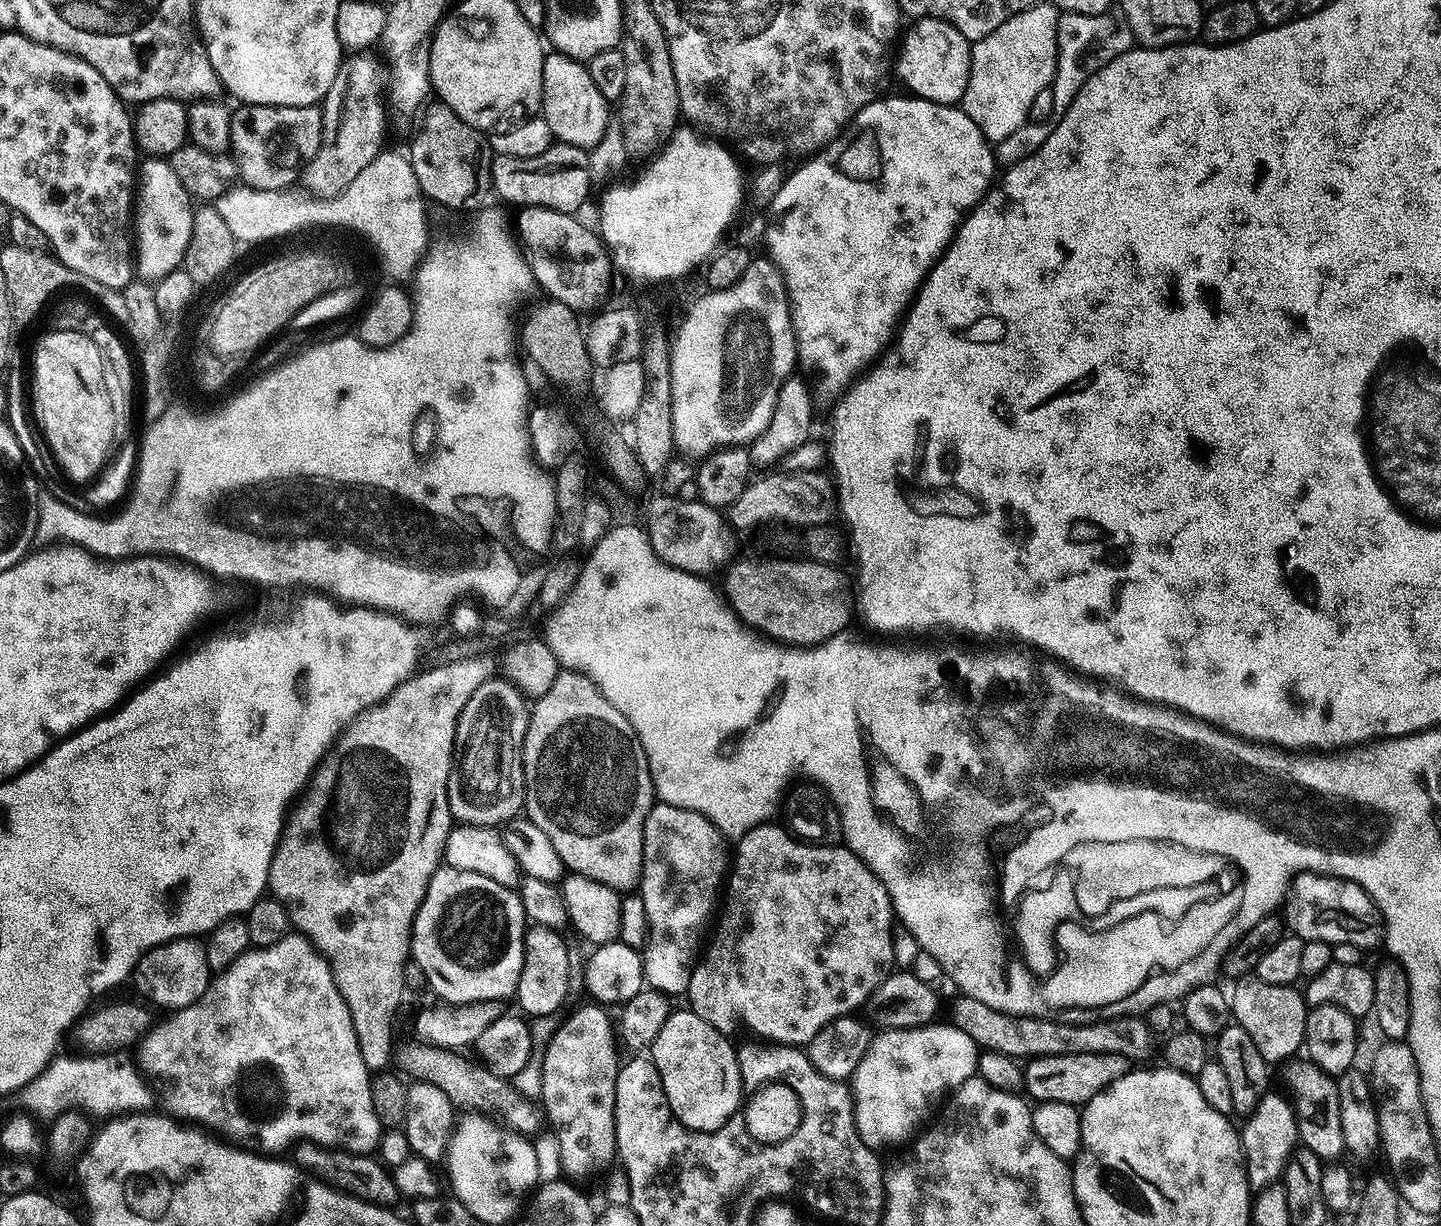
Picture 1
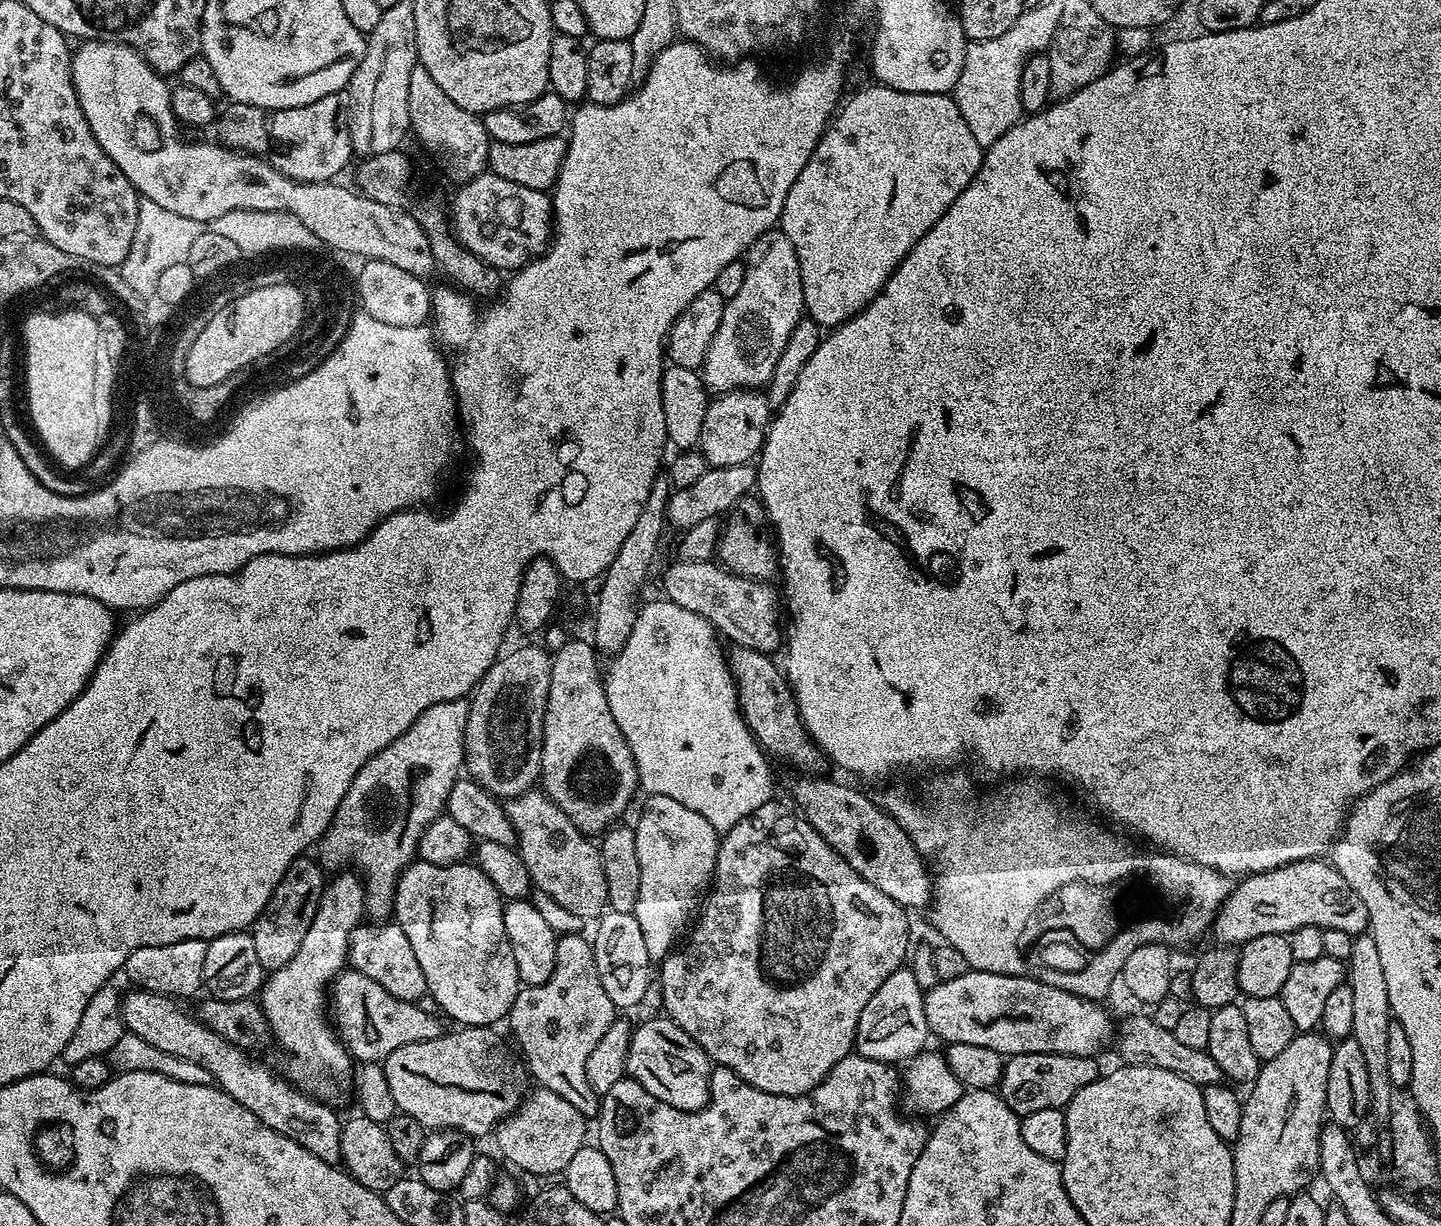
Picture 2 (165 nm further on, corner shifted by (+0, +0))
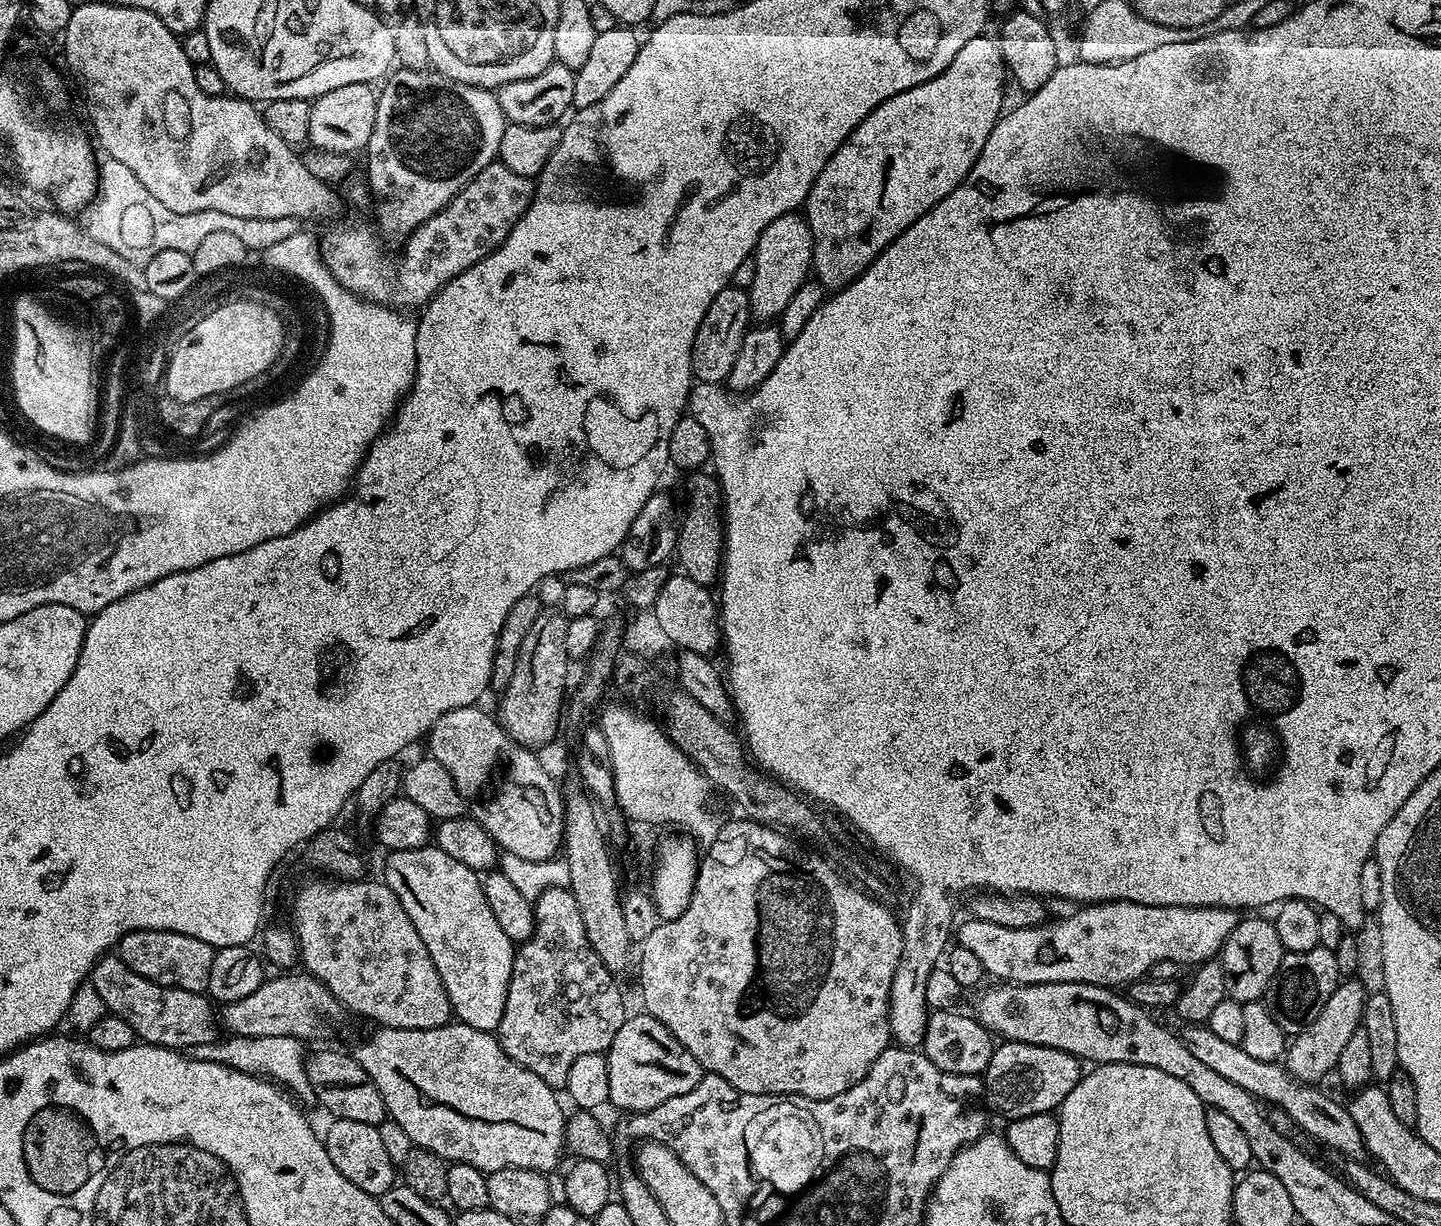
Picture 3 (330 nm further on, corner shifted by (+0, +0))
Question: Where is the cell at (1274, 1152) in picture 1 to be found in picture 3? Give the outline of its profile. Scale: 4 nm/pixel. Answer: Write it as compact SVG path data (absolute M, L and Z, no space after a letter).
M1356 978L1341 979L1340 985L1330 994L1326 1006L1322 1006L1322 1014L1310 1022L1300 1032L1295 1033L1296 1040L1287 1045L1286 1048L1286 1067L1297 1080L1301 1082L1320 1082L1327 1072L1331 1073L1338 1062L1338 1054L1342 1054L1342 1046L1352 1035L1354 1030L1361 1028L1363 1018L1363 1006L1366 997L1366 989L1360 980Z

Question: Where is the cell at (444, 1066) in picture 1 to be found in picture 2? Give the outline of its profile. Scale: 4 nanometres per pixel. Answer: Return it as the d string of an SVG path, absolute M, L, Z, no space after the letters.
M537 1091L536 1105L525 1102L494 1129L500 1152L516 1168L529 1172L532 1178L563 1173L572 1157L585 1145L586 1117L570 1102L553 1092Z

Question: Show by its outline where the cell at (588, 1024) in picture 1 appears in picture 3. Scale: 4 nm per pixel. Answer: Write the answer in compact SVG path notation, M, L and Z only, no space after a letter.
M566 888L546 890L534 901L533 912L534 934L516 948L498 1039L514 1062L538 1074L538 1078L542 1078L542 1082L551 1088L560 1090L568 1083L570 1066L574 1066L582 1054L607 1053L614 1042L614 1034L618 1034L624 1024L626 1011L620 988L616 985L617 977L603 965L586 936L574 894Z

